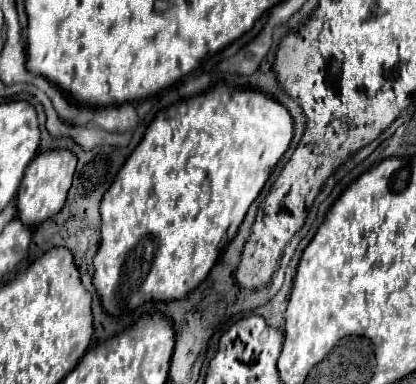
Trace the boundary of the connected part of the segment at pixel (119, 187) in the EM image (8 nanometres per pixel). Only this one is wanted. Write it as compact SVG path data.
M224 82L218 84L216 88L210 88L204 94L192 96L188 100L182 100L182 102L172 104L170 108L158 112L154 122L148 126L148 130L144 134L144 140L136 146L136 150L124 162L124 166L120 168L116 180L112 182L112 186L108 188L108 192L102 198L102 206L100 206L100 214L102 214L100 236L102 238L100 238L98 252L94 256L94 286L96 286L98 294L100 294L102 308L110 316L122 316L124 312L136 310L144 302L158 302L158 300L168 302L168 300L186 298L210 274L212 266L222 256L224 248L236 236L236 232L238 232L238 228L240 228L240 224L244 220L244 214L248 212L250 204L256 200L256 196L260 194L262 186L270 178L274 166L278 164L282 154L288 150L290 140L292 140L292 132L294 132L292 116L272 96L268 96L268 94L264 94L264 92L259 90L226 86Z

